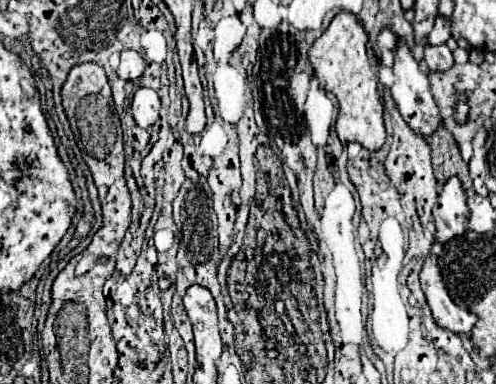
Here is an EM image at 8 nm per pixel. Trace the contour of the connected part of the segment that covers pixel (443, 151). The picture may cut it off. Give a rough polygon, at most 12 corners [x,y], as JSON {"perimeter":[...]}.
{"perimeter":[[441,126],[427,142],[433,170],[443,184],[451,176],[469,192],[473,182],[453,136]]}

